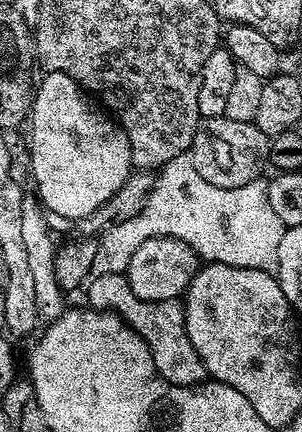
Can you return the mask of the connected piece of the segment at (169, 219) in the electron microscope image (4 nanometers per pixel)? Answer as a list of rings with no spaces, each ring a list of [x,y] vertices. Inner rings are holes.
[[[184,155],[158,170],[149,199],[133,219],[120,223],[98,238],[97,255],[93,258],[91,277],[110,273],[126,274],[133,251],[150,237],[181,239],[195,256],[204,262],[225,263],[266,273],[277,270],[277,251],[281,247],[284,226],[269,207],[267,181],[250,181],[241,187],[213,187],[197,175],[190,156]]]

